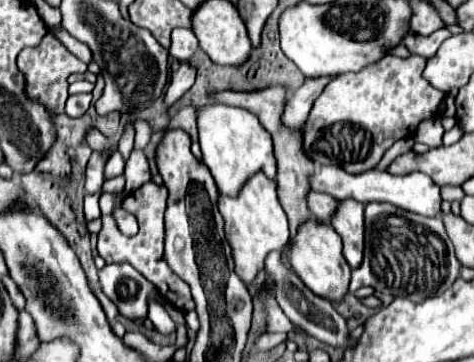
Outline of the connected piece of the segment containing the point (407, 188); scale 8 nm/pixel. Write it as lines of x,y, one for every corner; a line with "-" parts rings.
321,167
319,173
315,173
315,179
311,179
311,187
315,191
321,193
329,193
333,195
337,201
345,201
345,199
355,199
363,205
367,203
389,203
393,207
399,207
403,211
411,211
411,213
419,213
425,217
439,217
441,215
441,191
439,187
433,183
433,179
425,173
411,173
411,175
391,175
387,171
365,171
359,175
347,173
341,167

